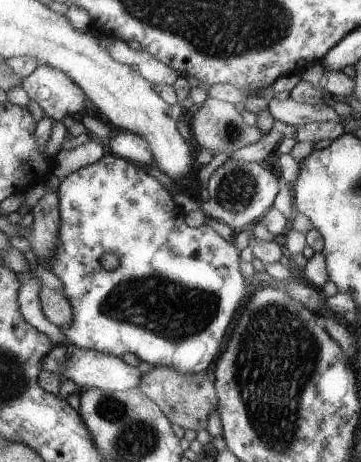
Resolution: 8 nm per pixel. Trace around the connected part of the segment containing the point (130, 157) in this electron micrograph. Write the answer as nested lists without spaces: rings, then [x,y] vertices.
[[[116,130],[116,134],[111,134],[106,140],[111,153],[116,157],[125,158],[126,161],[132,161],[134,164],[148,166],[153,161],[152,147],[144,138],[129,130]]]

